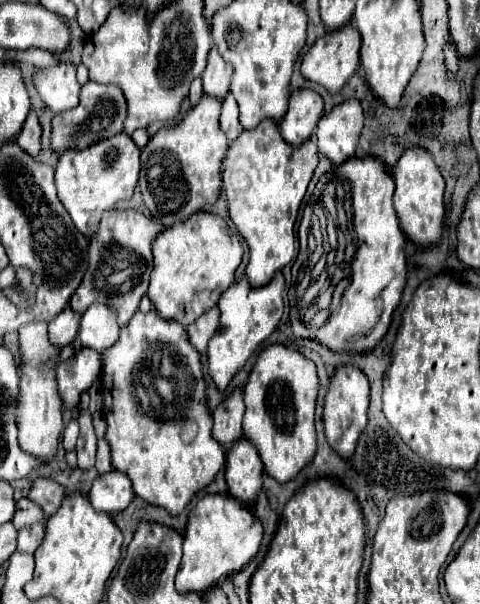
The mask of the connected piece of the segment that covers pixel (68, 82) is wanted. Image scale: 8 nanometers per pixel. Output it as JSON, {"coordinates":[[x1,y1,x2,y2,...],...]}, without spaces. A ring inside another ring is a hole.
{"coordinates":[[55,65,37,69,35,85,53,113,69,111,79,103,79,83,75,79,75,65]]}

